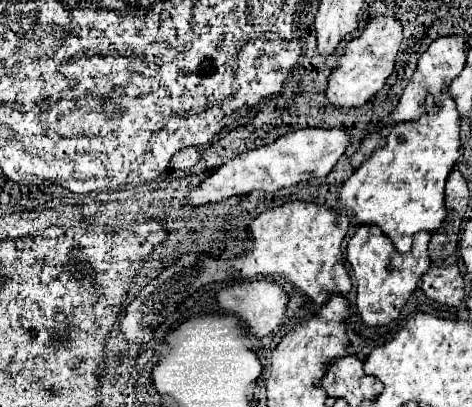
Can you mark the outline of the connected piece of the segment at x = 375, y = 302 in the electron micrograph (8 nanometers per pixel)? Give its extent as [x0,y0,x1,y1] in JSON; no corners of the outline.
[346,226,430,328]

